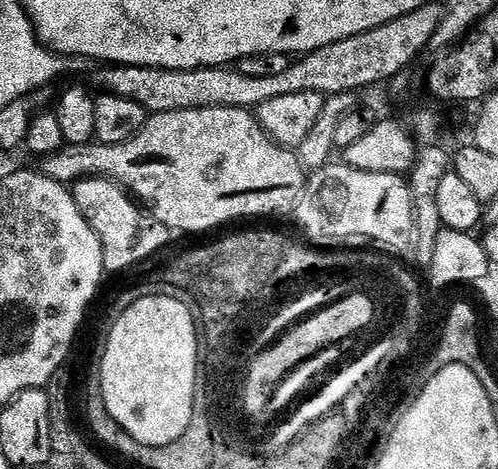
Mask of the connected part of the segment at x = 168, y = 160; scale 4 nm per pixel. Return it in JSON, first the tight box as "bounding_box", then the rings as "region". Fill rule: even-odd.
{"bounding_box":[38,107,305,233],"region":[[[205,107],[204,109],[194,109],[193,111],[157,113],[148,116],[145,127],[141,127],[141,131],[131,141],[117,143],[116,145],[100,145],[98,143],[89,145],[64,144],[63,148],[42,158],[38,164],[38,172],[68,187],[74,186],[76,181],[86,181],[89,177],[106,177],[114,181],[116,185],[126,189],[132,198],[142,202],[147,212],[151,216],[156,217],[161,223],[165,223],[168,229],[172,231],[180,229],[183,233],[207,233],[210,229],[215,229],[218,225],[225,224],[226,221],[239,221],[242,217],[271,217],[274,213],[290,214],[295,206],[299,204],[305,184],[305,170],[303,164],[299,161],[298,152],[281,147],[276,141],[269,139],[269,135],[265,135],[265,131],[257,123],[252,110],[234,109],[233,107]]]}

